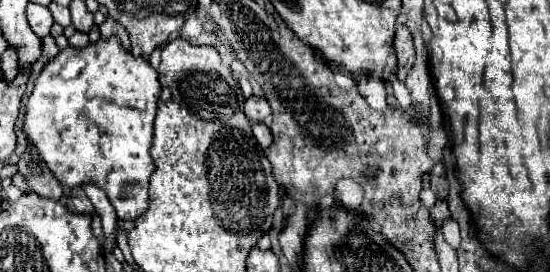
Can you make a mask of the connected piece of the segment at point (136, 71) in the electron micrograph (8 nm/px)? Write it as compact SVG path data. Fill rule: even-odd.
M117 37L99 39L83 49L63 49L51 59L35 81L35 89L27 101L27 115L23 131L27 139L39 149L43 161L51 173L65 187L95 183L99 185L121 219L135 219L149 207L149 177L153 173L153 161L149 157L153 141L153 123L157 115L157 103L161 95L159 73L149 65L145 57L133 57ZM71 61L79 63L79 71L71 73Z

